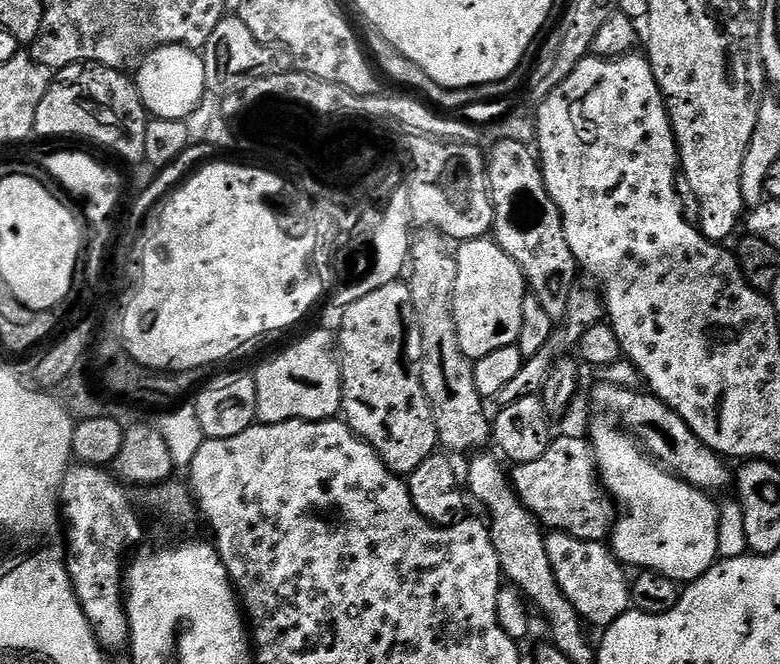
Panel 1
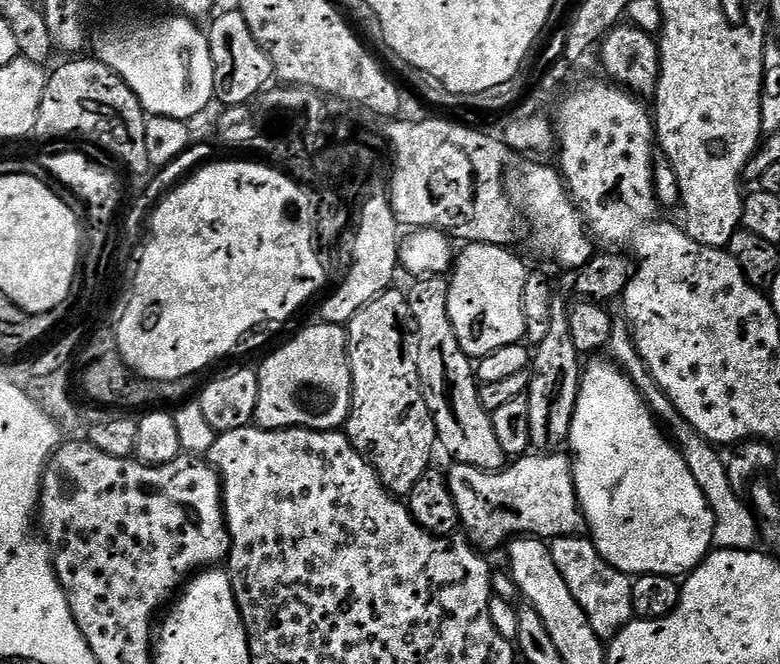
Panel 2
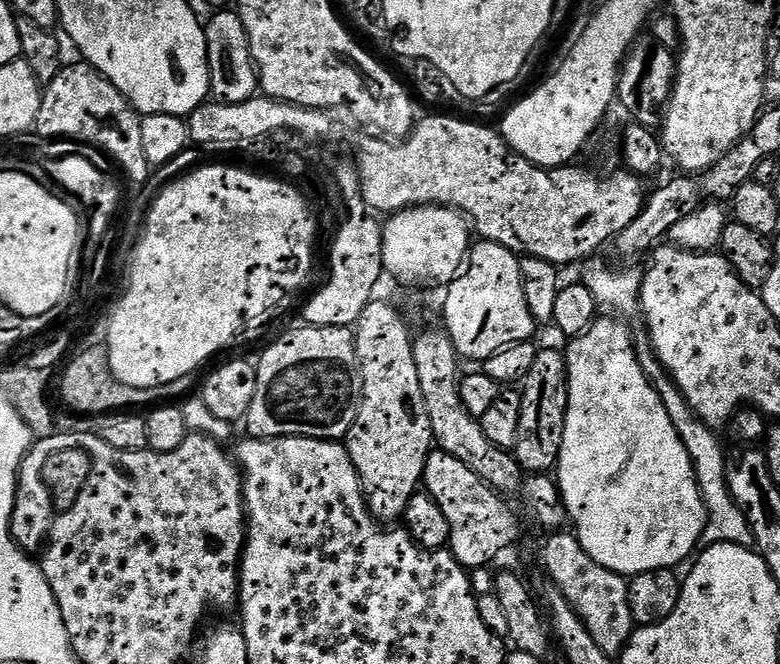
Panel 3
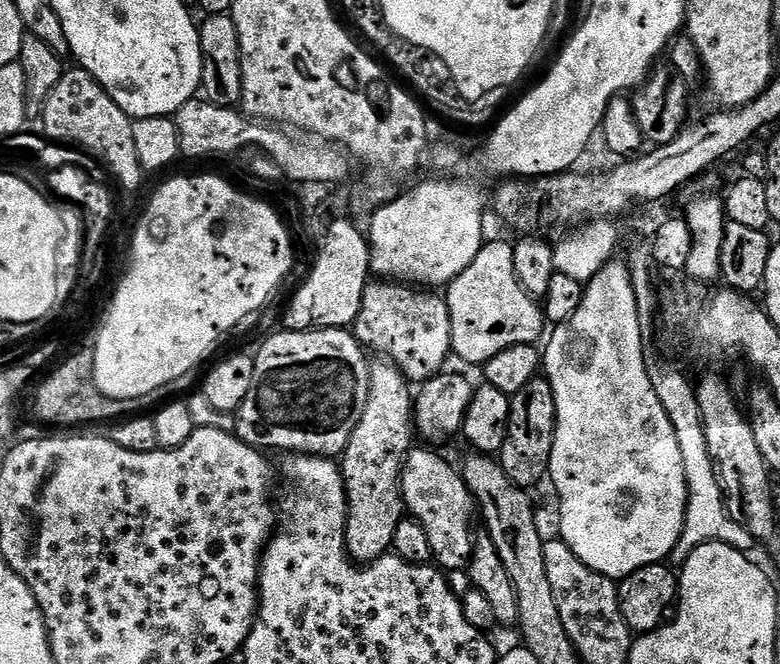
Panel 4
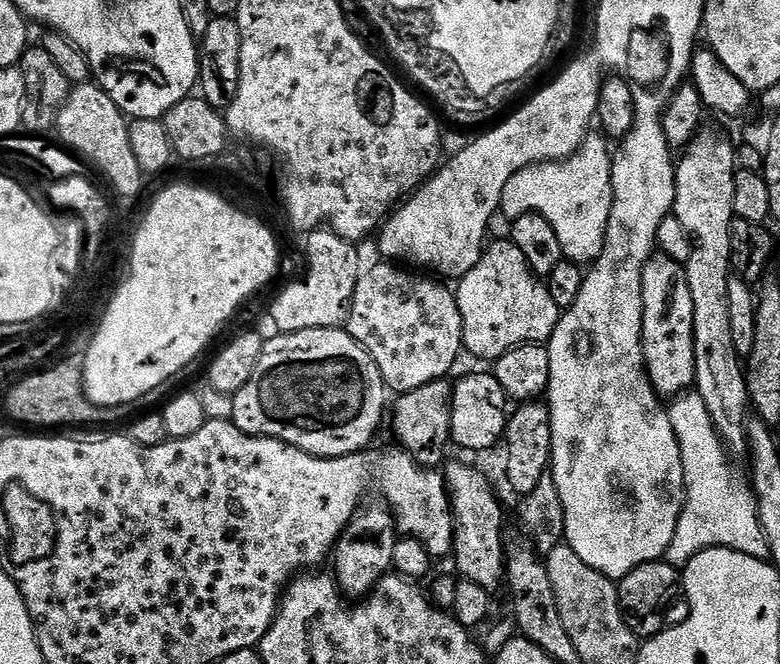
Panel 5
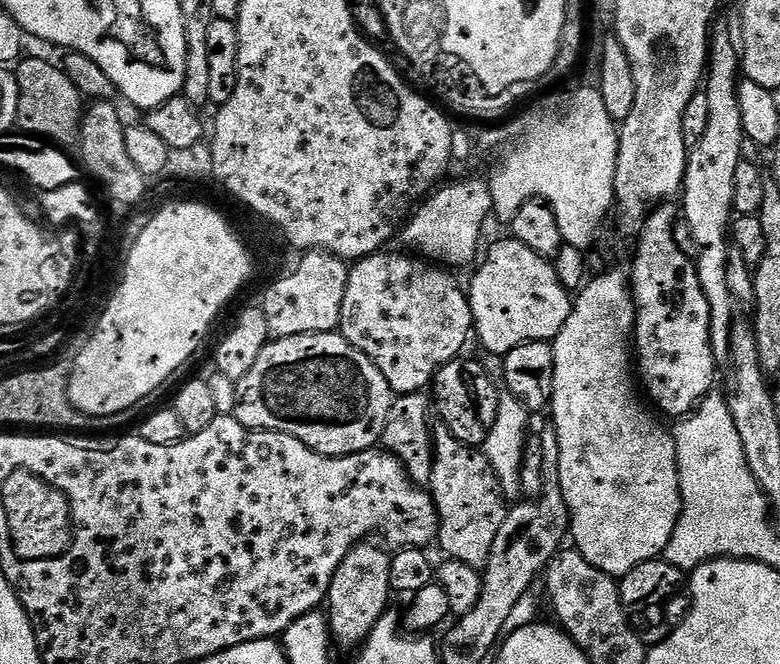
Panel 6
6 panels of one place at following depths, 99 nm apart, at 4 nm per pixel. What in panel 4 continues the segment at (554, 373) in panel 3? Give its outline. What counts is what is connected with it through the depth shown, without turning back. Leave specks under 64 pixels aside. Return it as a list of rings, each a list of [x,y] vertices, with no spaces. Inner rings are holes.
[[[537,378],[515,393],[511,401],[512,414],[508,423],[508,437],[498,453],[498,459],[519,488],[532,490],[543,476],[545,479],[549,475],[548,467],[556,437],[556,394],[551,381],[547,378]]]

